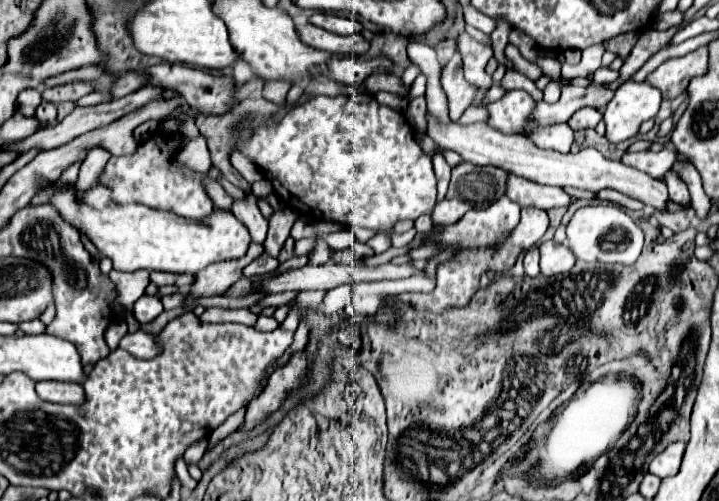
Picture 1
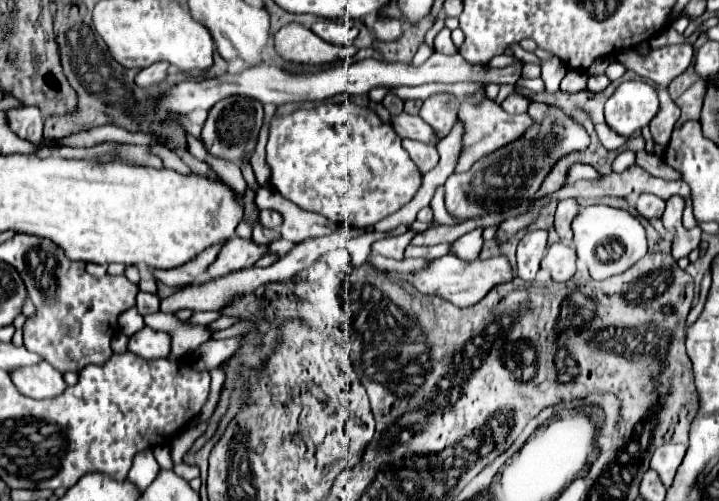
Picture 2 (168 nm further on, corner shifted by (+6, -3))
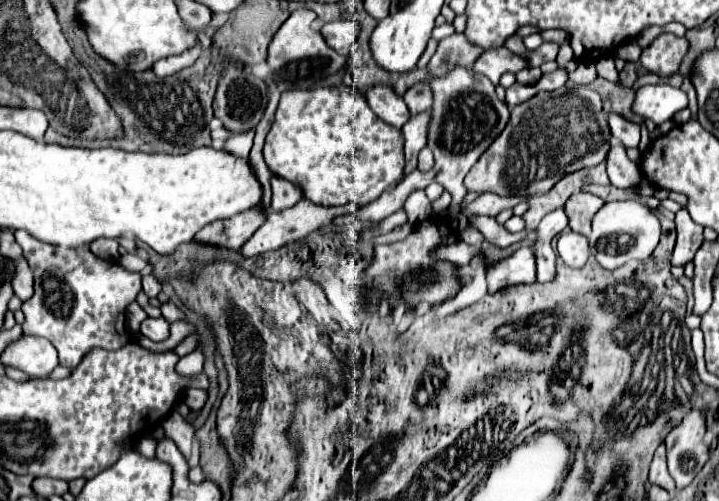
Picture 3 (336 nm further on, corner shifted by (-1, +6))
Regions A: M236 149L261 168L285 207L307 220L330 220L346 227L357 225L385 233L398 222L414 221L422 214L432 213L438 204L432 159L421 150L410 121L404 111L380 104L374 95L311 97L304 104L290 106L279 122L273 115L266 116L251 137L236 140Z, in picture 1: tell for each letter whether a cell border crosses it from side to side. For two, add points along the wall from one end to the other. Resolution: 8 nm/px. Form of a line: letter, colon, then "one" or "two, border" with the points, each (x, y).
A: one

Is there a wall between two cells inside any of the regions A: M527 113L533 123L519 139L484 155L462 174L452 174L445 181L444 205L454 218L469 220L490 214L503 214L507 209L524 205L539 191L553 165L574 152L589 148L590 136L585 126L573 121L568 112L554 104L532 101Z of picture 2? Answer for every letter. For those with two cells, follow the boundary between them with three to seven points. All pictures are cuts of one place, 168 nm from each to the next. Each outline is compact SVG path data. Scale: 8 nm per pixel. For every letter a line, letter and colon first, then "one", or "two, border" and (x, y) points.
A: one

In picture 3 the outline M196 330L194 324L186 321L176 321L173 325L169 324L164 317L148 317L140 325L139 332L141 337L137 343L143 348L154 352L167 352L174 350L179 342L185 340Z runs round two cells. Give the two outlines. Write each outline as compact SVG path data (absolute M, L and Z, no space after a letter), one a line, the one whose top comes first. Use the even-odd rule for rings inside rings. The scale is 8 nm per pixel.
M148 317L140 325L139 332L145 338L153 340L153 342L162 342L169 338L171 334L171 324L164 317L151 318Z
M176 321L171 325L171 334L168 339L162 342L153 342L153 340L141 335L136 341L140 346L148 348L148 350L153 350L154 352L167 352L174 350L179 342L185 340L185 338L191 335L195 330L194 324L190 324L190 322Z

